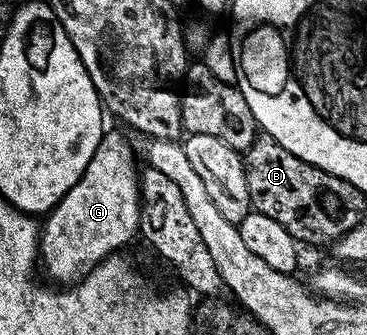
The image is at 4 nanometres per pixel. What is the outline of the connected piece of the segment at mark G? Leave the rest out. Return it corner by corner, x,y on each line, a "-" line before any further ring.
103,131
100,146
96,146
80,182
45,217
40,232
41,267
46,267
55,285
79,283
98,263
139,235
141,213
140,164
134,161
134,152
120,133

